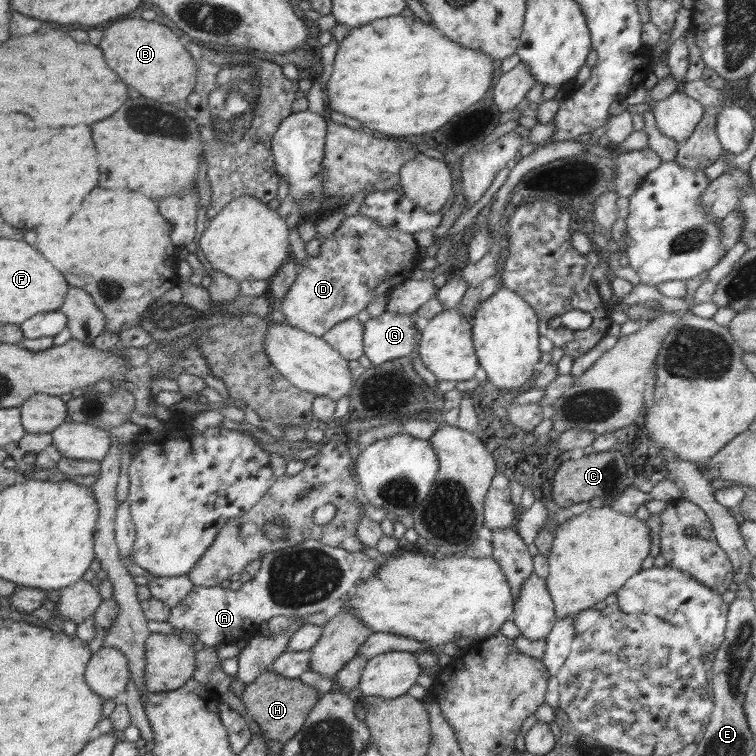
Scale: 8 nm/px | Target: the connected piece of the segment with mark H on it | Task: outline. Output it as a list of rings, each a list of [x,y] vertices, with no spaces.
[[[266,670],[245,686],[241,700],[269,741],[286,743],[304,726],[309,712],[319,697],[320,694],[315,687],[303,684],[299,678],[289,679],[274,671]]]

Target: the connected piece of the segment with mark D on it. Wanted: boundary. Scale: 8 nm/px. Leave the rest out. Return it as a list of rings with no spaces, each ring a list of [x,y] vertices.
[[[358,213],[344,219],[342,225],[320,245],[318,255],[308,255],[306,262],[298,267],[296,280],[292,282],[290,291],[278,305],[285,316],[286,323],[320,338],[338,322],[356,318],[357,314],[371,304],[372,300],[390,295],[391,291],[397,288],[396,286],[410,279],[414,268],[419,268],[419,246],[412,235],[396,227],[380,225],[372,217],[358,215]]]

